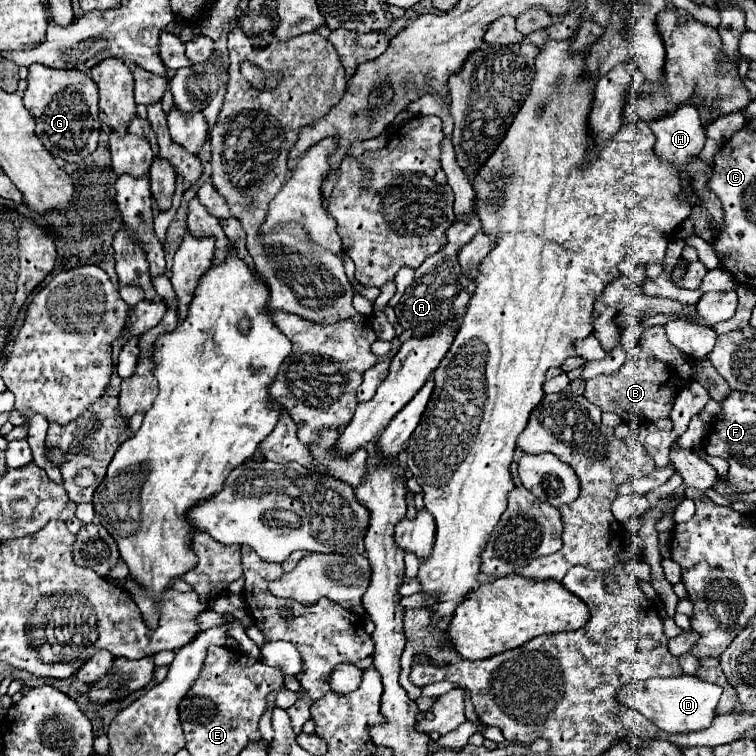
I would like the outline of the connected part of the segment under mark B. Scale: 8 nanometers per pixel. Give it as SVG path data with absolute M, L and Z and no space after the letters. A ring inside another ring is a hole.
M653 326L649 328L645 334L643 334L643 340L641 340L641 346L637 348L637 352L625 360L623 368L617 372L617 374L611 374L611 376L597 376L597 378L591 378L587 380L587 386L585 386L585 398L599 406L603 412L615 412L621 416L621 420L639 420L639 422L655 422L659 418L669 418L671 414L671 406L673 406L673 400L671 396L675 396L673 388L667 384L667 380L663 378L663 374L659 372L669 372L669 366L673 366L673 360L677 358L687 358L685 354L681 354L679 350L675 350L665 332L663 332L663 326Z

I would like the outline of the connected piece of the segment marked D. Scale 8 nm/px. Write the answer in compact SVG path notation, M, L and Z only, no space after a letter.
M673 676L673 678L651 678L643 682L629 682L617 692L617 702L637 710L649 722L653 722L659 730L669 734L695 732L707 728L715 718L715 706L721 698L723 688L717 684L709 684L699 680L697 676Z

